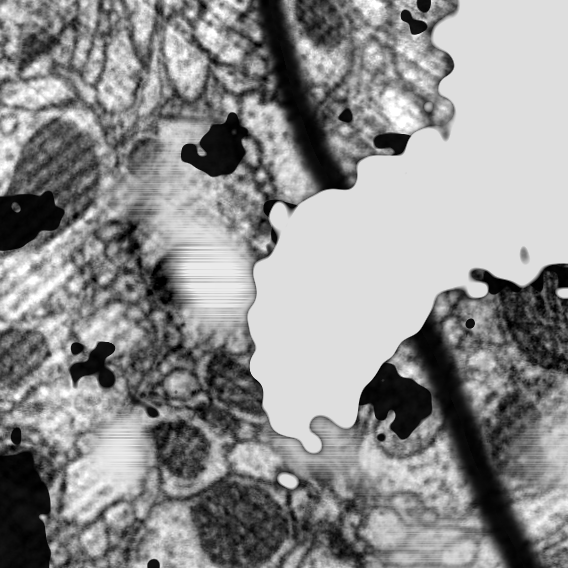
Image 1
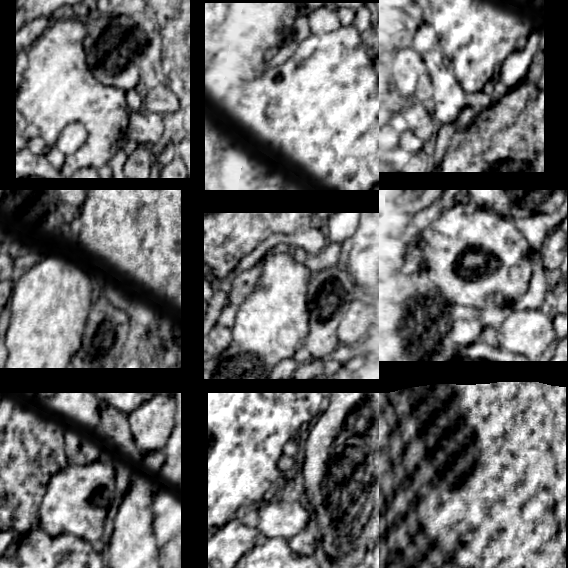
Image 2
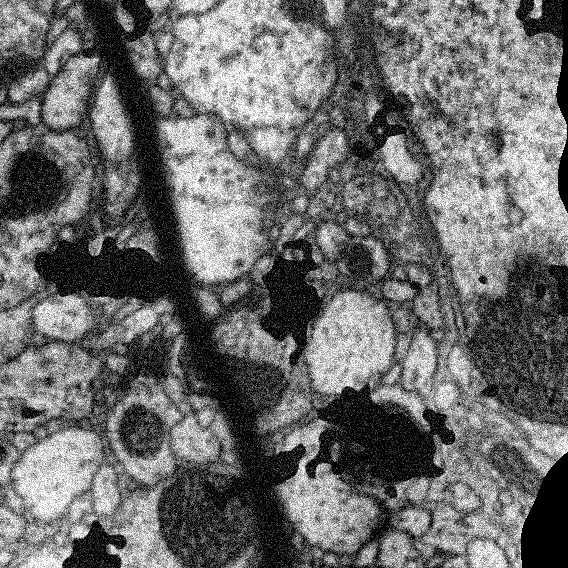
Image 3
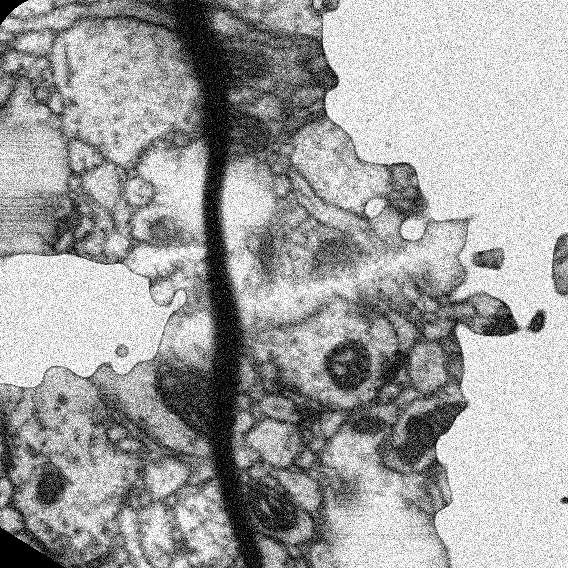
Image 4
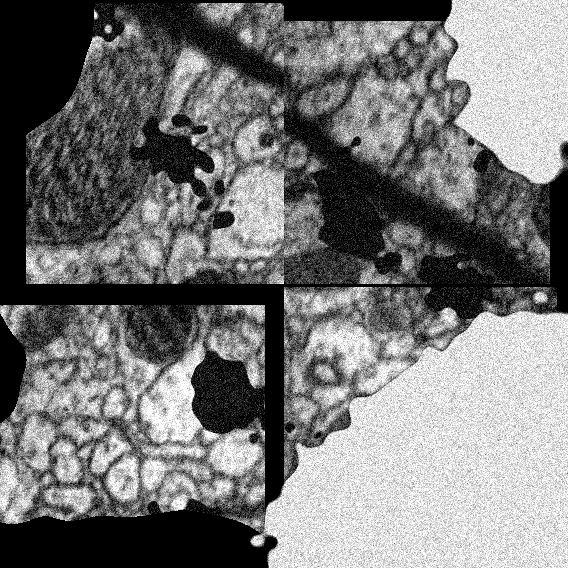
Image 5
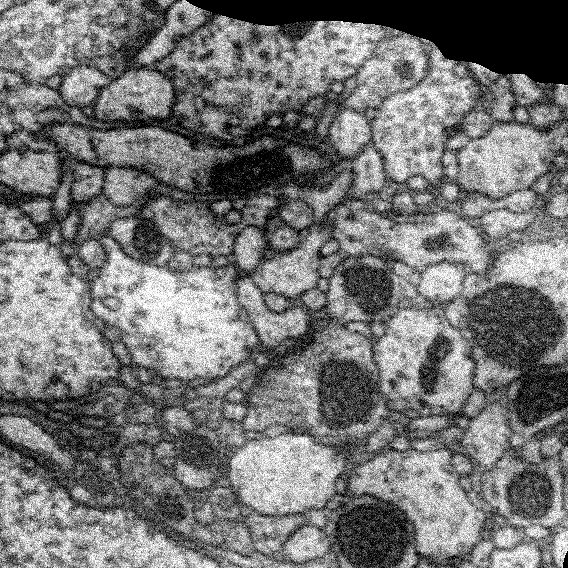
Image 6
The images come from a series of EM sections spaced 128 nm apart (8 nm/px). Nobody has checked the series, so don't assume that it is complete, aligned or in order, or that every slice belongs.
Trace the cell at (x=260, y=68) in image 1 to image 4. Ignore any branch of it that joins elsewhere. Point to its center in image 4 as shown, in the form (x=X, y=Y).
(x=139, y=194)

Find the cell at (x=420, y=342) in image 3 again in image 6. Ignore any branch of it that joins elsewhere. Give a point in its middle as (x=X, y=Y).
(x=311, y=541)

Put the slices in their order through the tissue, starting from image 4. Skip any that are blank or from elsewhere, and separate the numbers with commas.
4, 2, 6, 3, 5, 1

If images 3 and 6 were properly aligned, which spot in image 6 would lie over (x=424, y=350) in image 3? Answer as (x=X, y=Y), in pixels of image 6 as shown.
(x=277, y=550)

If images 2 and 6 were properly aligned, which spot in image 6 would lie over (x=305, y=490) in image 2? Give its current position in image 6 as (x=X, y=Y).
(x=319, y=135)

